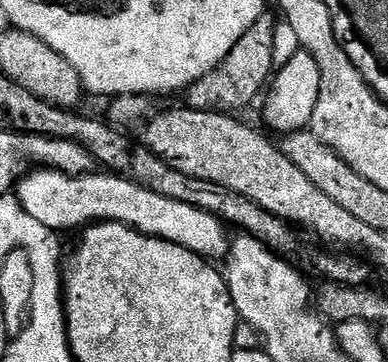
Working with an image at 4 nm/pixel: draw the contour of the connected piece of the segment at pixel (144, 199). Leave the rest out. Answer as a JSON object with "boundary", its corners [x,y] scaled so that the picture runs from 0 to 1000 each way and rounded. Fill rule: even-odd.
{"boundary":[[[88,464],[46,506],[41,544],[46,561],[62,575],[62,586],[72,586],[72,597],[103,608],[103,619],[113,619],[113,630],[134,630],[152,641],[191,633],[198,638],[204,630],[219,630],[245,613],[307,613],[330,630],[358,635],[363,646],[379,646],[394,657],[420,657],[443,674],[464,674],[534,718],[572,718],[588,699],[585,627],[572,605],[523,580],[495,575],[495,564],[464,564],[454,552],[402,541],[402,530],[392,530],[330,492],[309,492],[281,475],[235,475],[206,486],[180,486],[152,470]]]}

